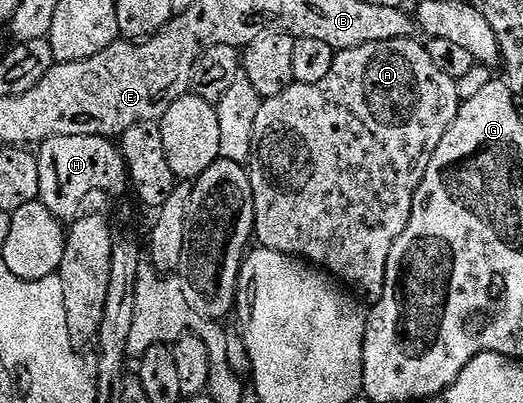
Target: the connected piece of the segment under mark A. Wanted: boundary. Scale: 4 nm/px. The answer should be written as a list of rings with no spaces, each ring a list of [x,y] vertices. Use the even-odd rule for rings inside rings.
[[[412,37],[412,38],[410,38],[410,39],[394,39],[394,40],[393,40],[393,41],[377,41],[377,42],[376,42],[376,43],[370,43],[370,44],[369,44],[369,45],[361,45],[361,46],[360,46],[360,47],[354,47],[354,48],[353,48],[353,49],[349,49],[349,50],[348,50],[348,51],[341,51],[341,52],[338,52],[338,54],[336,54],[336,57],[335,57],[335,60],[334,60],[334,61],[333,61],[333,69],[329,69],[329,73],[328,73],[328,74],[327,74],[327,76],[325,76],[325,81],[317,81],[317,85],[305,85],[305,84],[304,84],[304,83],[301,83],[301,84],[298,84],[298,86],[296,86],[296,87],[295,87],[295,88],[294,88],[294,89],[292,89],[292,90],[289,90],[289,91],[283,91],[283,92],[282,92],[282,93],[280,93],[280,95],[273,95],[273,96],[270,96],[270,97],[267,97],[267,98],[264,98],[264,99],[263,99],[263,100],[262,100],[262,102],[260,102],[260,105],[259,105],[259,112],[258,112],[258,113],[257,113],[257,121],[256,121],[256,122],[255,122],[255,124],[254,124],[254,125],[253,125],[253,145],[252,145],[252,146],[251,146],[251,162],[250,162],[250,164],[249,164],[249,174],[250,174],[250,176],[251,176],[251,188],[252,188],[252,189],[253,189],[253,205],[254,205],[254,206],[255,206],[255,230],[254,230],[254,232],[253,232],[253,235],[254,235],[254,238],[255,238],[255,239],[256,239],[256,240],[258,240],[258,239],[259,239],[259,240],[258,240],[258,242],[259,242],[259,243],[260,243],[260,244],[262,244],[262,246],[265,246],[265,247],[267,247],[267,248],[268,248],[268,249],[270,249],[270,250],[271,250],[271,251],[279,251],[279,252],[280,252],[280,253],[282,253],[282,255],[293,255],[293,256],[295,256],[295,258],[297,258],[297,259],[301,259],[301,260],[304,260],[304,261],[306,261],[306,262],[307,262],[307,263],[308,263],[308,264],[311,264],[311,265],[314,265],[314,266],[315,266],[315,267],[316,267],[316,268],[319,268],[319,269],[322,269],[322,270],[323,270],[323,271],[324,271],[324,272],[326,272],[326,274],[327,274],[327,275],[328,275],[328,276],[331,276],[331,277],[334,277],[334,278],[335,278],[335,279],[336,279],[336,280],[338,280],[338,282],[339,282],[339,283],[340,283],[340,284],[342,284],[342,286],[343,286],[343,287],[344,287],[344,288],[346,288],[346,290],[347,290],[347,291],[348,291],[348,292],[350,292],[350,294],[352,294],[352,295],[354,295],[354,296],[355,296],[355,298],[356,298],[356,299],[358,299],[358,300],[359,300],[359,302],[360,302],[360,304],[363,304],[363,305],[374,305],[374,304],[377,304],[377,303],[379,303],[379,302],[380,302],[380,301],[381,301],[381,297],[382,297],[382,296],[383,296],[383,294],[384,294],[384,293],[385,293],[385,273],[386,273],[386,272],[387,272],[387,262],[388,262],[388,261],[389,261],[389,253],[390,253],[390,252],[391,252],[391,250],[392,250],[392,249],[393,249],[393,245],[394,245],[394,244],[395,244],[395,242],[396,242],[396,241],[397,241],[397,237],[401,237],[401,233],[402,233],[402,232],[403,232],[403,230],[404,230],[404,229],[405,229],[405,225],[406,225],[406,224],[407,224],[407,222],[408,222],[408,221],[409,221],[409,217],[410,217],[410,216],[411,216],[411,210],[412,210],[412,209],[413,209],[413,197],[414,197],[414,196],[415,196],[415,194],[416,194],[416,193],[417,193],[417,189],[418,189],[418,188],[419,188],[419,186],[420,186],[420,185],[421,185],[421,181],[422,181],[422,180],[423,180],[423,178],[424,178],[424,177],[425,177],[425,169],[429,169],[429,161],[430,161],[430,160],[431,160],[431,158],[432,158],[432,157],[433,157],[433,153],[434,153],[434,152],[435,152],[435,150],[436,150],[436,149],[437,149],[437,145],[441,145],[441,137],[445,137],[445,133],[446,133],[446,132],[447,132],[447,130],[448,130],[448,129],[449,129],[449,125],[453,125],[453,121],[454,121],[454,120],[455,120],[455,118],[456,118],[456,117],[457,117],[457,113],[458,113],[458,112],[459,112],[459,104],[460,104],[460,102],[461,102],[461,94],[460,94],[460,95],[459,95],[459,87],[460,87],[460,84],[459,84],[459,83],[458,83],[458,82],[456,82],[456,80],[454,80],[454,79],[450,79],[450,78],[449,78],[449,77],[445,77],[445,73],[441,73],[441,71],[440,71],[440,70],[439,70],[439,69],[437,69],[437,67],[436,67],[436,66],[435,66],[435,65],[433,65],[433,59],[432,59],[432,58],[431,58],[431,57],[429,57],[429,53],[428,53],[428,52],[427,52],[427,48],[426,48],[426,46],[424,46],[424,44],[423,44],[423,43],[422,43],[422,42],[421,42],[421,43],[420,43],[420,44],[419,44],[419,43],[418,43],[418,41],[417,41],[417,40],[418,40],[418,38],[415,38],[415,37]]]

